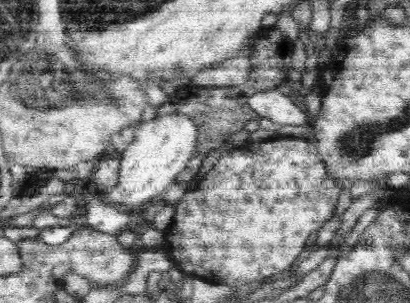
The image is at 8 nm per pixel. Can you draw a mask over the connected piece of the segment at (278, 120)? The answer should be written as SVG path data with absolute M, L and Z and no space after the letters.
M278 89L257 91L248 99L248 106L259 116L267 117L275 126L304 125L307 113L291 103L287 95L281 95Z

